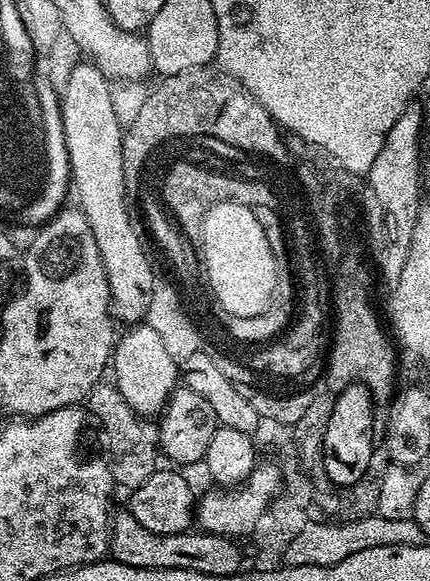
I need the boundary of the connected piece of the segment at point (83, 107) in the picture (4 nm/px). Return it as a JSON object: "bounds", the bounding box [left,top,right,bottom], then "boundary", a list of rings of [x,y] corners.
{"bounds":[62,64,158,326],"boundary":[[[76,64],[69,82],[62,89],[62,126],[65,128],[66,150],[69,152],[71,187],[80,199],[78,207],[86,222],[90,222],[90,230],[94,230],[94,242],[98,242],[98,254],[102,254],[102,266],[110,286],[115,319],[125,320],[125,325],[135,326],[145,319],[158,276],[152,273],[152,264],[144,253],[140,232],[128,209],[127,196],[130,196],[130,192],[124,187],[122,162],[125,129],[120,128],[114,116],[111,86],[109,77],[96,64]]]}

